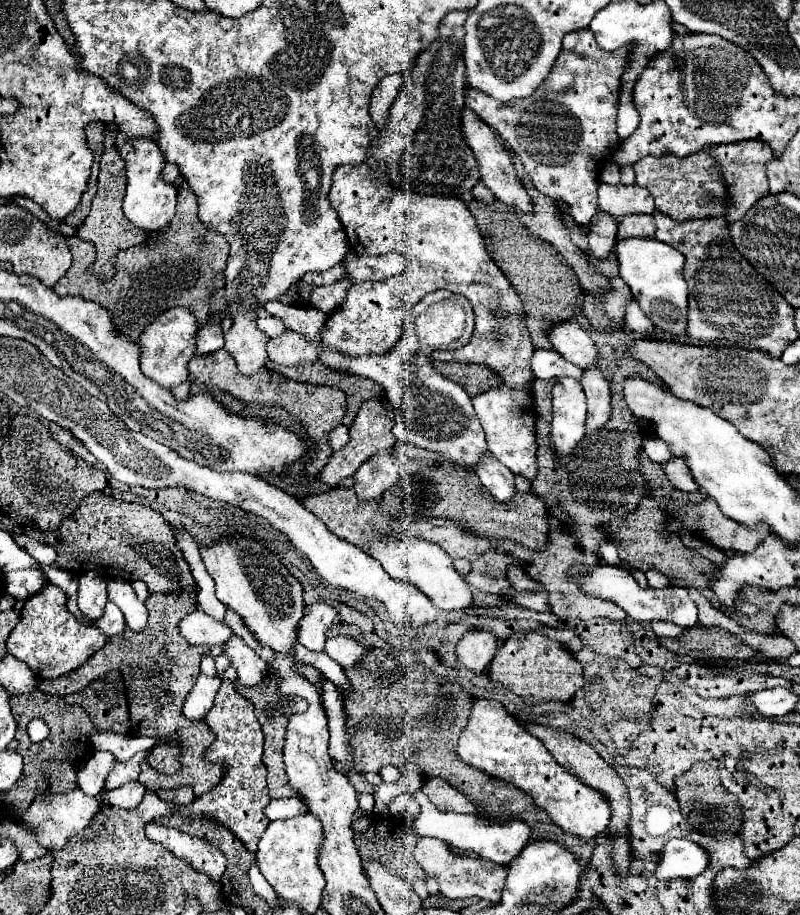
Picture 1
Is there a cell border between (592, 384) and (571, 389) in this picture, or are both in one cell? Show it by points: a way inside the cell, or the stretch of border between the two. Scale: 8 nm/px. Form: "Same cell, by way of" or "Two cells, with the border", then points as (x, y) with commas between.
Two cells, with the border (579, 381), (581, 383), (581, 386), (583, 387), (583, 392), (586, 396), (586, 403), (588, 404), (588, 412), (586, 415), (586, 435)

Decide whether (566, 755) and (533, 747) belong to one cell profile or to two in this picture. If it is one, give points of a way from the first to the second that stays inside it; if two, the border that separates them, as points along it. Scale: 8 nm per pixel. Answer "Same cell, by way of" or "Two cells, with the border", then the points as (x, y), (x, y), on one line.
Two cells, with the border (519, 721), (519, 724), (527, 732), (530, 732), (535, 738), (539, 738), (543, 742), (551, 756), (567, 772), (580, 778), (587, 786), (591, 787)

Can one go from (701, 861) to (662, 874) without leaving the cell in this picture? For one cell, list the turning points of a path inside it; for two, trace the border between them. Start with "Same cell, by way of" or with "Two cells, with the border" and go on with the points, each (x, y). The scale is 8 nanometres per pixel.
Same cell, by way of (682, 864)

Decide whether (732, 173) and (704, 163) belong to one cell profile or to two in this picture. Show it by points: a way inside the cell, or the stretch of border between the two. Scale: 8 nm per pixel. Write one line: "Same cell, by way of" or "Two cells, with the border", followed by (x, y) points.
Two cells, with the border (710, 149), (712, 155), (719, 161), (723, 180), (727, 185), (730, 206), (725, 217)

